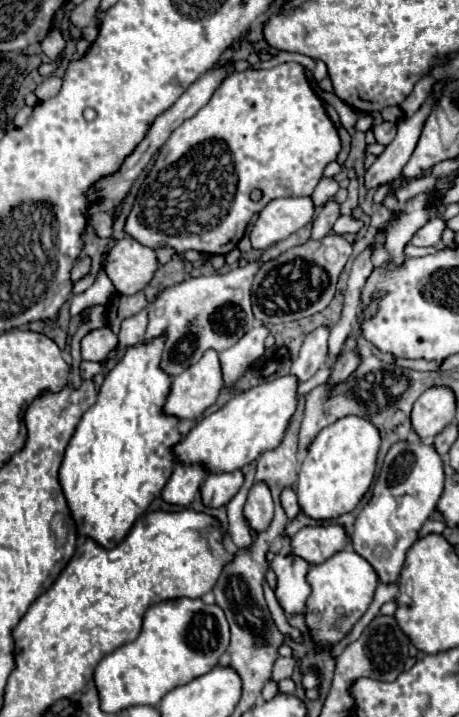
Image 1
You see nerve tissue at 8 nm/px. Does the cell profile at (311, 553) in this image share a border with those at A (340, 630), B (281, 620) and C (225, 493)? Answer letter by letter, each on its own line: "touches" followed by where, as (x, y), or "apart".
A: touches (326, 559)
B: apart
C: apart

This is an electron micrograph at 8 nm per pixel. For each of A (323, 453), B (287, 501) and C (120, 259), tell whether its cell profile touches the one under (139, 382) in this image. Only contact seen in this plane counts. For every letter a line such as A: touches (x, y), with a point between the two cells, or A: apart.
A: apart
B: apart
C: apart

